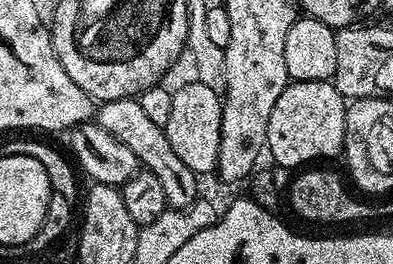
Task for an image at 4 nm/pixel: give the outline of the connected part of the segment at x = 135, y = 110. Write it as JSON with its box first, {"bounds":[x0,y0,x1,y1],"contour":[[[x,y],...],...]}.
{"bounds":[96,98,194,209],"contour":[[[135,98],[107,100],[99,106],[96,113],[97,119],[97,126],[106,135],[127,145],[133,151],[137,160],[143,166],[145,163],[147,166],[145,168],[158,177],[171,208],[186,209],[193,204],[194,199],[184,199],[184,179],[188,179],[191,170],[177,159],[177,154],[170,149],[170,143],[165,137],[163,127],[154,124],[154,121],[150,121],[150,117],[143,112],[139,100]]]}

